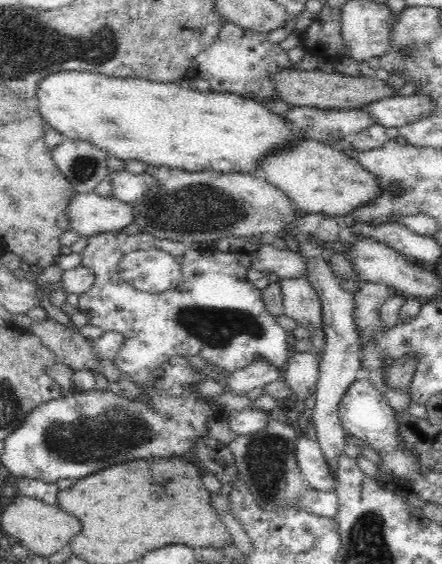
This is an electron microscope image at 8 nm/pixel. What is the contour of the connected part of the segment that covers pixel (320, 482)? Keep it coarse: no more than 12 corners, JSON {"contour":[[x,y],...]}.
{"contour":[[295,439],[295,459],[308,485],[335,491],[318,441]]}

